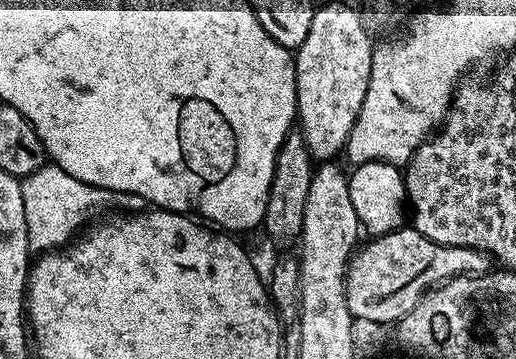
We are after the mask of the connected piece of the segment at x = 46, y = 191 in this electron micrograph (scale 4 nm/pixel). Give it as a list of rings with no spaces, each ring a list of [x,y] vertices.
[[[55,164],[38,168],[38,172],[22,179],[20,187],[26,207],[28,245],[33,251],[40,250],[36,252],[51,252],[69,245],[93,221],[92,214],[103,215],[108,212],[103,210],[110,209],[115,202],[124,212],[139,212],[146,206],[144,199],[134,194],[115,195],[110,190],[74,180],[70,172]]]

